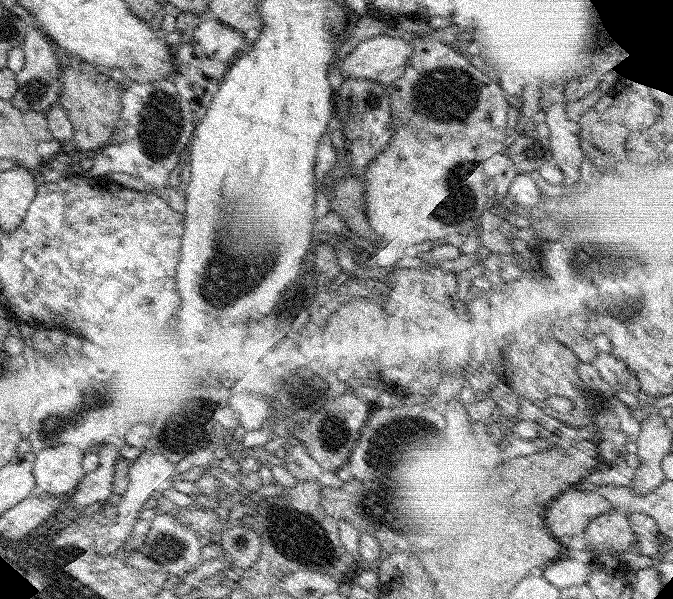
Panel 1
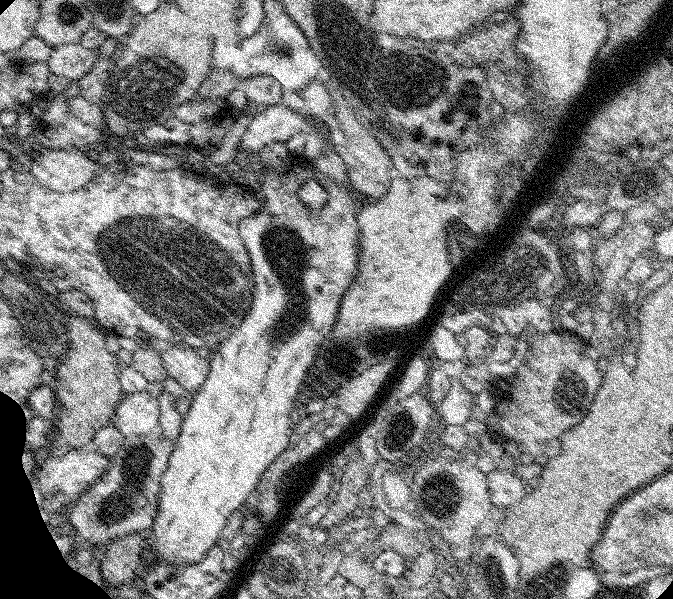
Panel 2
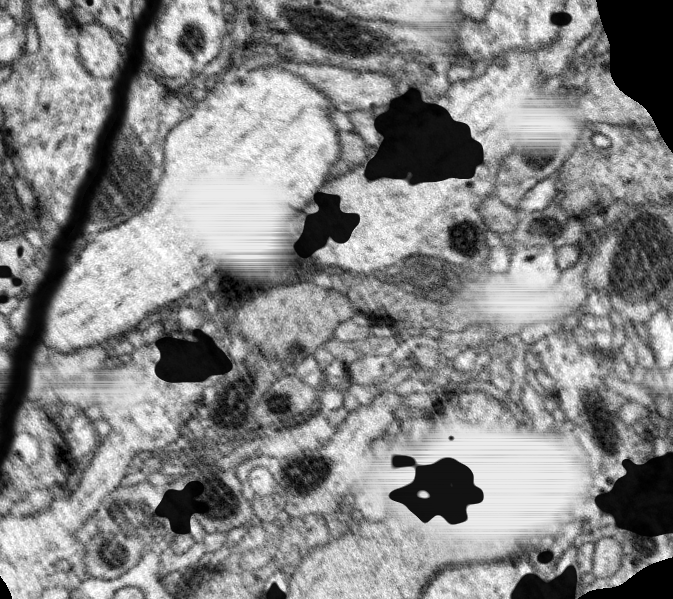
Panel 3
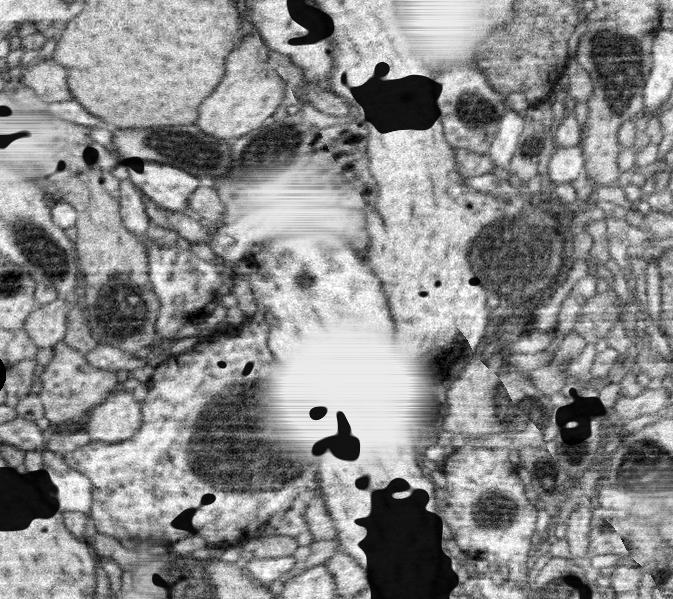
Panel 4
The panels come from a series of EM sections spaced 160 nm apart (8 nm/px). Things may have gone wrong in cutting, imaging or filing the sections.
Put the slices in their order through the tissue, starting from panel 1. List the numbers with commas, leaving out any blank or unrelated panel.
1, 3, 4, 2

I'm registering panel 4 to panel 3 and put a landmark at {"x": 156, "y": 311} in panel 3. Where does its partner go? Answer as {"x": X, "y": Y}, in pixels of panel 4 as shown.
{"x": 417, "y": 469}

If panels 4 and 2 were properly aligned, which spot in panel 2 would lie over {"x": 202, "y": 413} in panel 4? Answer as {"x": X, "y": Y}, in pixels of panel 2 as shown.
{"x": 134, "y": 220}

